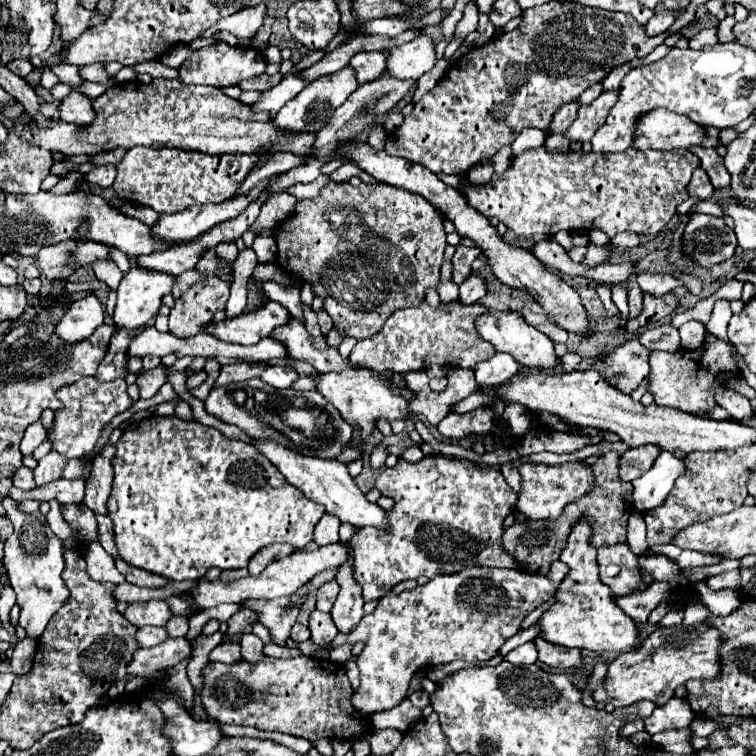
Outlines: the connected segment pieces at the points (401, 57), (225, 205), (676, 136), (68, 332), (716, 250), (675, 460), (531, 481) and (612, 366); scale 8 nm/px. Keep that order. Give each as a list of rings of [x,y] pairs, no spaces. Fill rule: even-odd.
[[[420,35],[410,43],[404,43],[400,47],[394,47],[386,59],[384,77],[394,79],[420,79],[426,71],[430,71],[436,63],[434,55],[434,43],[430,37]]]
[[[262,179],[250,193],[234,195],[232,199],[226,199],[222,203],[196,203],[174,215],[160,215],[152,231],[158,239],[166,239],[172,243],[192,241],[204,231],[210,231],[212,227],[238,217],[252,201],[260,197],[262,191],[266,191],[268,183],[270,179]]]
[[[652,109],[640,115],[634,133],[634,149],[658,149],[658,151],[672,151],[678,147],[692,147],[704,141],[704,127],[690,123],[684,115],[666,111],[666,109]]]
[[[88,295],[72,305],[68,305],[68,311],[64,317],[56,323],[54,333],[60,339],[66,339],[66,343],[78,343],[94,333],[98,325],[104,321],[104,309],[96,295]]]
[[[692,213],[684,231],[684,251],[698,265],[712,267],[734,255],[734,231],[726,227],[722,217]]]
[[[662,451],[652,469],[632,481],[634,509],[644,515],[660,507],[672,491],[674,479],[678,479],[678,475],[682,475],[682,457],[674,457],[672,453]]]
[[[582,461],[576,463],[564,463],[564,465],[538,465],[532,463],[530,467],[524,467],[524,464],[518,468],[522,477],[521,489],[518,493],[518,503],[516,509],[524,513],[528,519],[548,519],[548,517],[558,517],[562,515],[564,507],[572,503],[574,499],[580,499],[590,491],[592,487],[592,475],[590,467]]]
[[[630,339],[624,345],[614,347],[604,361],[598,361],[596,369],[612,387],[620,387],[620,391],[630,395],[650,373],[648,357],[650,351],[638,339]]]

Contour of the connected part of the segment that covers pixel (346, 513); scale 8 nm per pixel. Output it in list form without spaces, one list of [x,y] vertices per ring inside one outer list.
[[[252,437],[252,445],[264,455],[268,457],[268,461],[286,477],[286,481],[294,487],[298,487],[308,499],[320,503],[326,507],[326,513],[336,515],[340,521],[352,523],[354,527],[378,527],[378,529],[386,529],[386,511],[380,509],[376,503],[370,503],[362,491],[356,487],[354,479],[348,473],[348,467],[344,463],[338,463],[336,459],[318,459],[318,457],[308,457],[308,455],[300,455],[298,451],[292,451],[284,445],[280,445],[274,439],[256,439]]]

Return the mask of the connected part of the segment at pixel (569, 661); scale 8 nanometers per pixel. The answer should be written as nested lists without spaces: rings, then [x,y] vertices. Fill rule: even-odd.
[[[534,639],[538,649],[538,661],[556,669],[582,669],[582,653],[578,649],[554,647],[554,643],[542,643],[542,639]]]

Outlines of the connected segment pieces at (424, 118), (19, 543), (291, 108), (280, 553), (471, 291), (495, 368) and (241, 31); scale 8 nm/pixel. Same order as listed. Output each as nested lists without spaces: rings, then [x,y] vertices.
[[[550,1],[526,9],[522,13],[522,23],[514,31],[490,39],[482,47],[472,47],[460,59],[452,61],[448,65],[450,71],[444,73],[438,85],[428,91],[404,117],[404,123],[388,135],[384,151],[420,163],[432,173],[464,173],[480,159],[494,157],[502,145],[510,145],[524,127],[548,129],[554,111],[562,103],[576,99],[584,89],[602,81],[614,67],[620,67],[634,57],[646,57],[662,45],[668,35],[670,31],[648,37],[644,27],[628,13],[584,7],[570,1]]]
[[[10,497],[2,505],[8,511],[8,519],[14,523],[14,533],[4,543],[2,563],[6,567],[10,587],[16,593],[16,603],[20,605],[18,625],[26,629],[30,639],[38,639],[44,633],[50,617],[66,603],[70,595],[66,583],[60,577],[64,571],[62,541],[50,531],[50,525],[40,511],[26,515],[18,511],[16,501],[12,501]]]
[[[344,67],[340,69],[338,73],[332,73],[332,75],[326,75],[322,79],[316,79],[314,83],[310,83],[308,87],[304,87],[294,99],[290,99],[276,115],[274,123],[276,127],[282,127],[282,129],[288,129],[288,131],[314,131],[318,133],[328,121],[330,121],[330,115],[350,97],[350,93],[358,87],[358,81],[356,81],[356,73],[350,69],[350,67]]]
[[[268,545],[268,547],[260,549],[248,563],[250,575],[262,573],[274,559],[282,559],[282,557],[290,555],[292,551],[294,551],[294,547],[290,547],[290,545]]]
[[[470,275],[464,283],[460,283],[460,299],[462,303],[476,303],[488,293],[486,281],[480,275]]]
[[[496,353],[492,359],[478,363],[474,367],[474,375],[476,375],[478,385],[498,385],[510,379],[518,369],[520,369],[518,363],[514,363],[510,355]]]
[[[256,5],[256,7],[246,7],[226,19],[220,19],[214,26],[214,32],[230,31],[232,35],[236,35],[242,41],[252,39],[252,35],[258,31],[258,27],[262,25],[266,17],[266,5]]]

